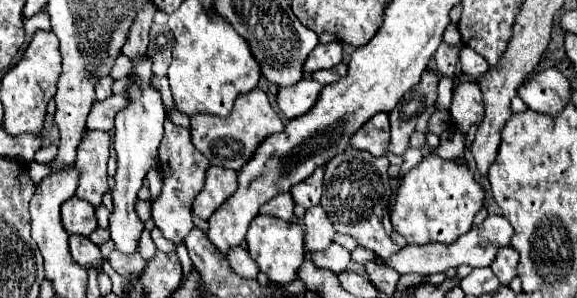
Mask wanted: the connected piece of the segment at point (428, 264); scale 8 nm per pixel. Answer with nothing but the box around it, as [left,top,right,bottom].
[351,215,513,275]

